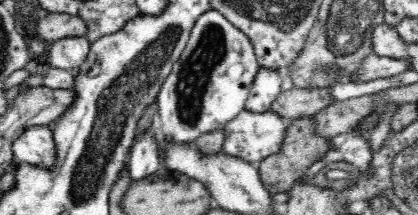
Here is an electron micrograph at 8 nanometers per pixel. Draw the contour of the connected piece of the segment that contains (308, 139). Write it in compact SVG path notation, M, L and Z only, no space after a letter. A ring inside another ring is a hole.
M296 118L288 122L288 127L284 129L284 137L277 153L268 155L260 161L260 180L264 188L274 196L277 193L288 192L293 189L295 182L305 176L310 165L313 165L329 149L330 139L316 136L314 122L312 118Z

